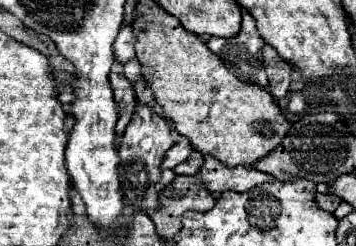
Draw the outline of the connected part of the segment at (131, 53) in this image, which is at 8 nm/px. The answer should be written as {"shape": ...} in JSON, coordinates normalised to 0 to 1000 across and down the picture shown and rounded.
{"shape":[[[374,85],[368,93],[346,93],[334,118],[334,142],[323,159],[323,232],[351,256],[357,240],[379,232],[379,126],[374,126]]]}

